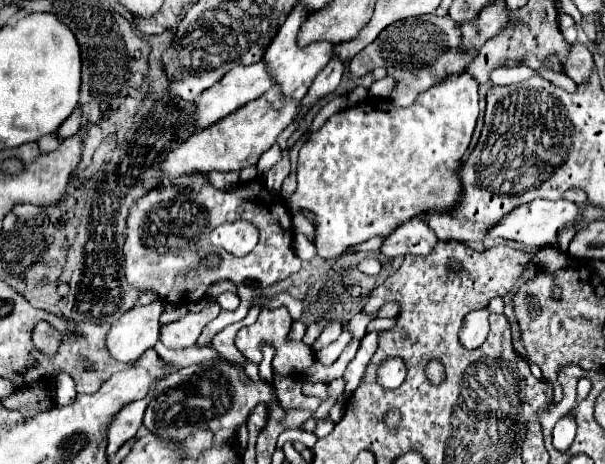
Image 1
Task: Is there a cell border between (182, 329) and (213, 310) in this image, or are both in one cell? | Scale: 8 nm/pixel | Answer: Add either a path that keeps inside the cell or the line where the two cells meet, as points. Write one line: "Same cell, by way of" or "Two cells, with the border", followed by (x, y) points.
Same cell, by way of (197, 318)

